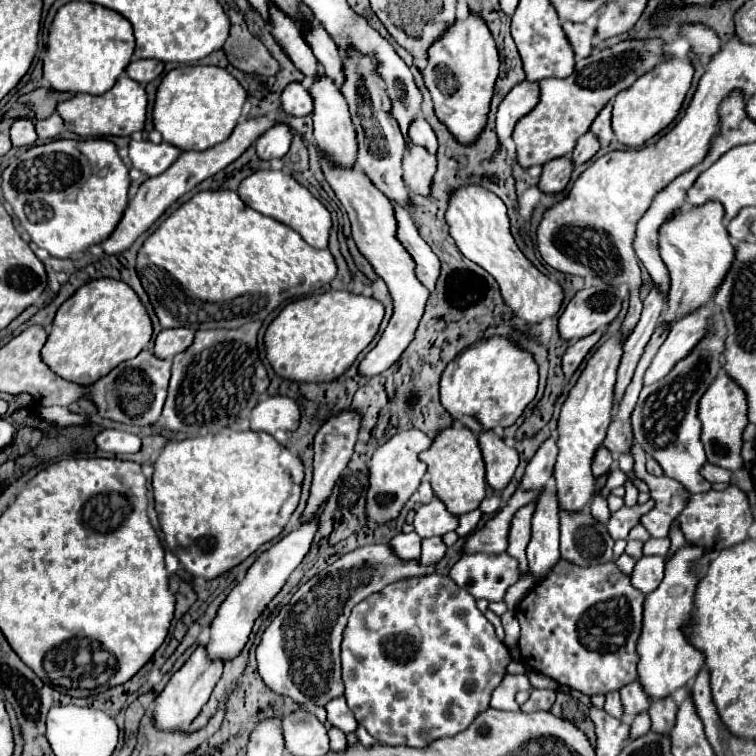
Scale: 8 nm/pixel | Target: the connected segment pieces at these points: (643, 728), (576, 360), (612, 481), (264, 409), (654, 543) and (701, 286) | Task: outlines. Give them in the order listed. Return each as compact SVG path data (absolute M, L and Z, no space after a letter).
M645 711L645 713L639 713L639 715L633 719L633 723L631 723L631 737L629 737L629 741L645 735L645 733L650 730L650 727L651 720L649 713L647 713L647 711Z
M601 331L589 335L589 337L583 337L583 339L575 341L573 345L569 345L567 353L563 355L563 373L565 373L567 379L575 373L575 369L581 365L581 361L589 353L589 349L599 341L599 337L601 337Z
M617 467L617 469L613 469L611 471L611 475L609 475L609 479L605 481L605 487L601 489L601 495L603 497L609 497L609 493L611 493L611 489L615 489L615 487L621 487L625 483L625 473Z
M269 397L259 401L251 413L251 429L273 435L275 431L295 431L299 427L299 407L289 397Z
M649 539L645 545L643 545L643 555L661 555L665 557L669 553L669 539Z
M711 201L701 207L683 207L659 229L659 251L661 259L669 269L671 279L667 307L663 309L659 323L673 325L677 319L689 315L691 311L703 307L713 299L713 293L719 289L735 259L735 249L729 241L729 233L723 223L721 205Z

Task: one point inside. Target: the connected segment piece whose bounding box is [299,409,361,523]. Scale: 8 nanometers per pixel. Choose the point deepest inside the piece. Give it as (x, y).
(334, 443)

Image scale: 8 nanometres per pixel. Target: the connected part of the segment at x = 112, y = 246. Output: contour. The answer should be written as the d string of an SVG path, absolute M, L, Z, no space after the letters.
M257 117L257 119L247 119L245 123L239 123L231 137L225 143L219 143L207 151L183 151L179 155L179 159L161 175L157 177L149 177L137 191L137 195L129 201L123 219L119 221L119 225L115 227L115 231L101 243L101 249L107 255L117 255L123 253L125 249L129 249L129 245L133 245L133 241L145 233L163 213L169 205L173 205L181 195L185 195L187 191L191 191L195 185L199 185L203 179L207 179L209 175L213 175L213 171L221 171L225 169L229 163L233 163L263 131L267 131L269 127L273 127L275 121L269 121L265 117Z

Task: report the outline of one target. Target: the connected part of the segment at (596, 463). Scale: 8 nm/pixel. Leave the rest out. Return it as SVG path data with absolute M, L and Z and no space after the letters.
M599 447L597 453L595 453L595 459L593 459L593 475L595 475L595 477L601 477L603 473L609 471L611 463L613 463L611 453L609 453L605 447Z

